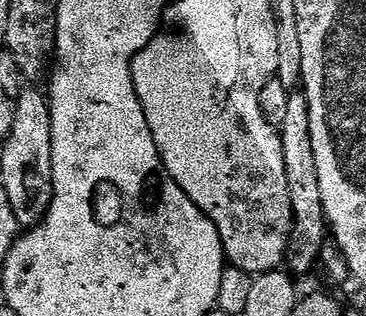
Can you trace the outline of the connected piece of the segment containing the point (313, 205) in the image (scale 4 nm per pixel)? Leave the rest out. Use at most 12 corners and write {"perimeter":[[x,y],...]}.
{"perimeter":[[309,102],[280,127],[292,212],[289,273],[311,275],[328,236]]}

